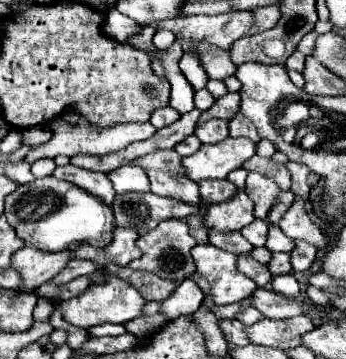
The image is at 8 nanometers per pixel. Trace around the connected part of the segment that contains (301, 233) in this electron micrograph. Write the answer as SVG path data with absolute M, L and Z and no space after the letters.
M296 199L292 203L292 207L286 211L286 215L280 219L278 225L290 239L302 239L302 241L314 245L318 251L328 247L324 233L310 221L310 217L304 209L304 203L300 199Z

